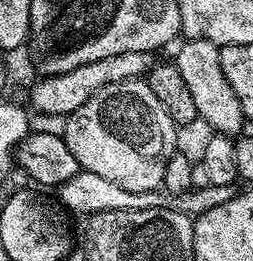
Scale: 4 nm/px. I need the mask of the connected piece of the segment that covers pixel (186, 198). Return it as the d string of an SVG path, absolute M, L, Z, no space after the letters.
M81 171L57 188L60 202L69 210L84 216L92 216L105 211L143 211L148 208L167 208L168 211L183 212L185 215L196 218L211 208L225 204L233 195L232 187L227 185L211 185L189 188L187 192L169 194L158 188L147 192L130 192L119 188L117 184L106 180L94 173Z

